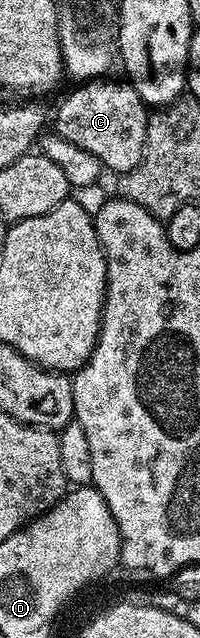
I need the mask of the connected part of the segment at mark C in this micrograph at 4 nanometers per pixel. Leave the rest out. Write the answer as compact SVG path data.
M110 78L87 80L77 88L57 108L56 135L75 142L87 154L99 158L102 169L109 168L116 174L124 174L141 165L143 146L147 138L147 122L150 109L139 98L132 84Z

